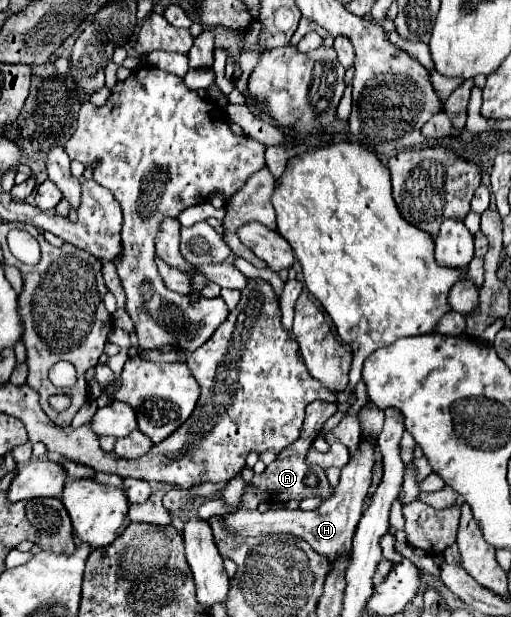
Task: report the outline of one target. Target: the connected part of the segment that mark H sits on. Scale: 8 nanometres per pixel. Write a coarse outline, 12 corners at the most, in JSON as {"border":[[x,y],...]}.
{"border":[[361,435],[337,489],[315,511],[239,509],[237,535],[291,533],[349,561],[369,495],[375,445]]}

